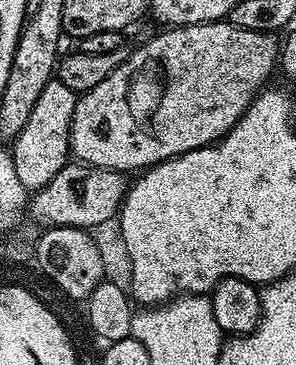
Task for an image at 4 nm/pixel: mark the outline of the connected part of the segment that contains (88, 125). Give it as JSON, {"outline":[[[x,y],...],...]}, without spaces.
{"outline":[[[228,19],[207,22],[206,24],[169,26],[161,31],[165,32],[151,37],[142,48],[135,49],[133,53],[130,51],[124,62],[115,70],[111,70],[111,74],[107,74],[107,78],[103,78],[103,82],[99,82],[99,86],[95,86],[89,92],[80,93],[75,106],[73,121],[71,122],[71,130],[69,131],[69,147],[72,155],[80,163],[126,174],[137,174],[144,169],[153,167],[155,164],[163,163],[164,160],[175,158],[179,154],[199,150],[208,144],[216,144],[218,140],[224,138],[238,124],[241,115],[248,110],[249,104],[257,97],[258,92],[262,91],[270,83],[269,75],[272,74],[273,68],[275,72],[279,64],[279,40],[274,33],[243,30],[239,26],[230,24]]]}

